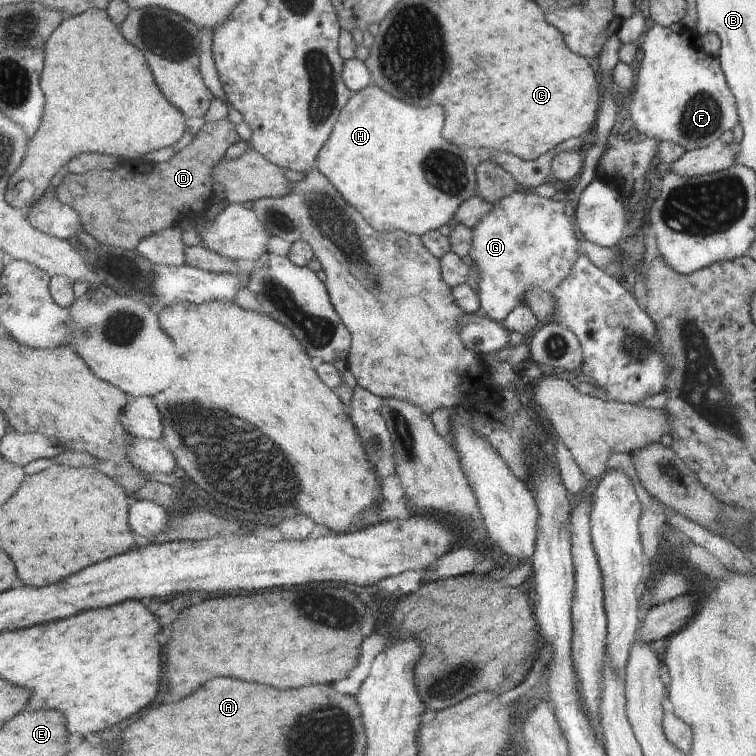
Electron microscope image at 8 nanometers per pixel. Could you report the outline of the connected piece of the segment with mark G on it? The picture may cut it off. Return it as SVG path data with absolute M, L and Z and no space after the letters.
M520 189L512 196L506 197L482 218L480 224L472 230L472 250L466 256L467 264L473 263L480 276L479 286L475 286L482 303L482 314L493 321L503 323L503 320L515 310L515 306L525 304L525 298L531 289L539 288L553 293L564 282L576 266L577 236L575 228L565 212L566 201L541 198L531 189Z

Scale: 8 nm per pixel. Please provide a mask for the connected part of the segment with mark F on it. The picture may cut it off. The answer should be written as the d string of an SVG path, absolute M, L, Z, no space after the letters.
M655 24L646 32L640 48L642 60L634 64L637 74L634 95L631 102L622 102L622 113L630 113L630 119L643 135L643 138L657 138L670 141L686 151L708 146L717 141L722 132L731 130L738 121L736 105L720 70L720 62L716 57L708 56L699 46L701 36L689 29L671 32L668 27Z

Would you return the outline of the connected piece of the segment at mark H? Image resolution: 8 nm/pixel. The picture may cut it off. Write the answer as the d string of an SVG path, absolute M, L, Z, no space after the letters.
M372 84L354 93L349 100L332 136L321 150L317 170L336 187L345 201L355 207L380 233L401 230L422 238L429 232L438 231L441 226L449 226L460 207L478 196L476 160L469 158L463 148L443 138L443 126L443 106L417 108L403 100L397 100L379 86Z

